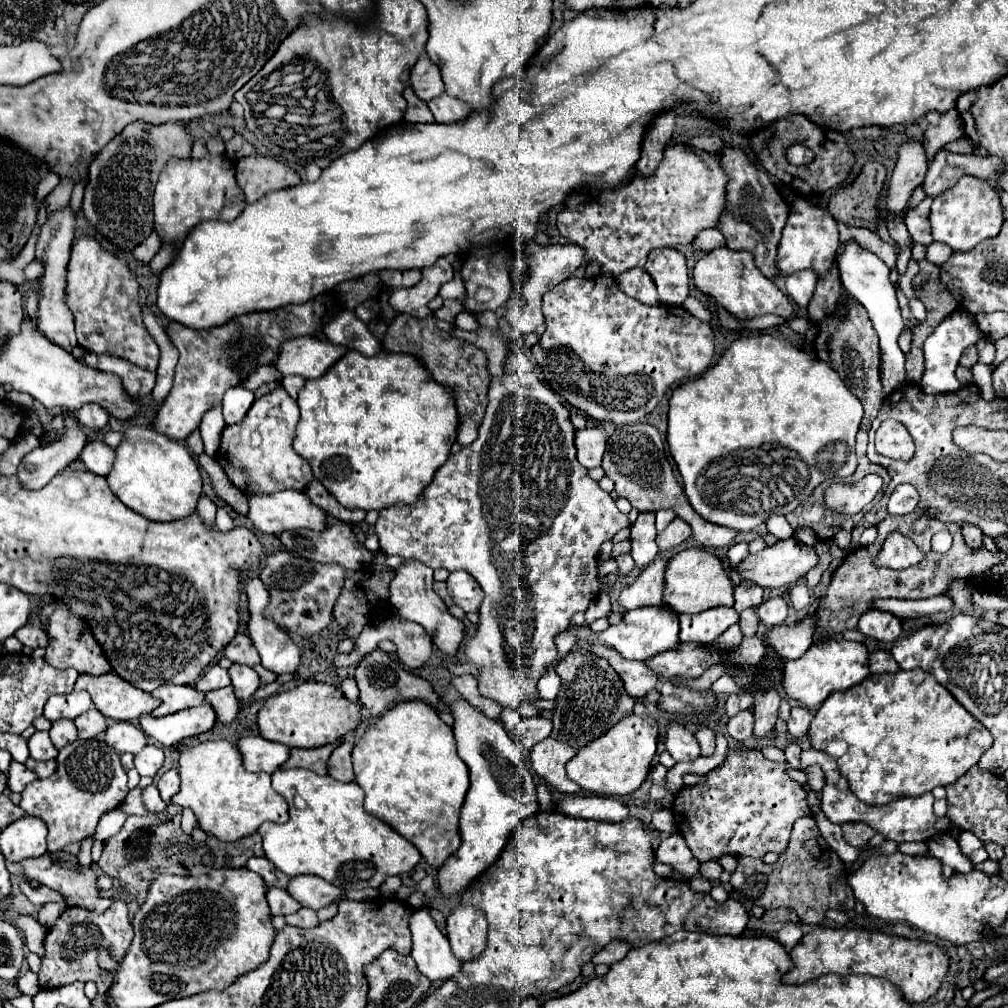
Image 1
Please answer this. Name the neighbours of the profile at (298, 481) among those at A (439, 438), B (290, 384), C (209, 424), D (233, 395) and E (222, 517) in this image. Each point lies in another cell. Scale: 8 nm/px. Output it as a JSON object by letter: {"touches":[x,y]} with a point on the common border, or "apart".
{"A":{"touches":[294,438]},"B":{"touches":[287,393]},"C":{"touches":[220,440]},"D":{"touches":[244,416]},"E":"apart"}

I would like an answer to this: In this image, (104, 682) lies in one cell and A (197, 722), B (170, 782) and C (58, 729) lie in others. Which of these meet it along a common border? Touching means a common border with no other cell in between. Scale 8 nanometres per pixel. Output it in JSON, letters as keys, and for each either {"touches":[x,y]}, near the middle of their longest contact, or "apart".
{"A":{"touches":[142,715]},"B":"apart","C":"apart"}

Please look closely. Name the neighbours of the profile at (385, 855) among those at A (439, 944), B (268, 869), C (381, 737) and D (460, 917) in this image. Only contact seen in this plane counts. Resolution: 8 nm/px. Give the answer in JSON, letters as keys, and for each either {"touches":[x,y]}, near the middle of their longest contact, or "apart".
{"A":"apart","B":{"touches":[276,866]},"C":{"touches":[385,821]},"D":"apart"}

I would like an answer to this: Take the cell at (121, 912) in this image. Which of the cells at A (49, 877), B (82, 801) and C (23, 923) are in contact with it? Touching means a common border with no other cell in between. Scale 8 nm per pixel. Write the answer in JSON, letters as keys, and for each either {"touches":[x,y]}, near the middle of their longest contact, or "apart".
{"A":{"touches":[90,909]},"B":"apart","C":{"touches":[43,942]}}

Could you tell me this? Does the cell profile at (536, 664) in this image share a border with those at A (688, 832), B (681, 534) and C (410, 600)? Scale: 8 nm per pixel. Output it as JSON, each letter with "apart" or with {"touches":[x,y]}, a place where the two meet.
{"A":"apart","B":"apart","C":{"touches":[420,561]}}

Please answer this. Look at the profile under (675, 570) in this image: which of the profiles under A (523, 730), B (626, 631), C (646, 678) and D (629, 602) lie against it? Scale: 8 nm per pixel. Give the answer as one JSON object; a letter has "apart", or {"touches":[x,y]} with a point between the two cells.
{"A":"apart","B":{"touches":[671,608]},"C":"apart","D":{"touches":[663,581]}}

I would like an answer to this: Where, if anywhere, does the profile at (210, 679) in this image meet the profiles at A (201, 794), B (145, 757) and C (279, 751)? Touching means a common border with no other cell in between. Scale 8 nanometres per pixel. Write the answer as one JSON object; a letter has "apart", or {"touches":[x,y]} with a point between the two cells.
{"A":"apart","B":"apart","C":"apart"}

